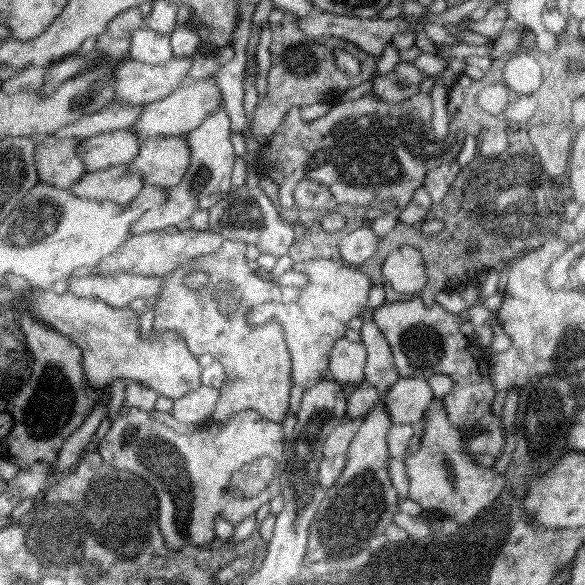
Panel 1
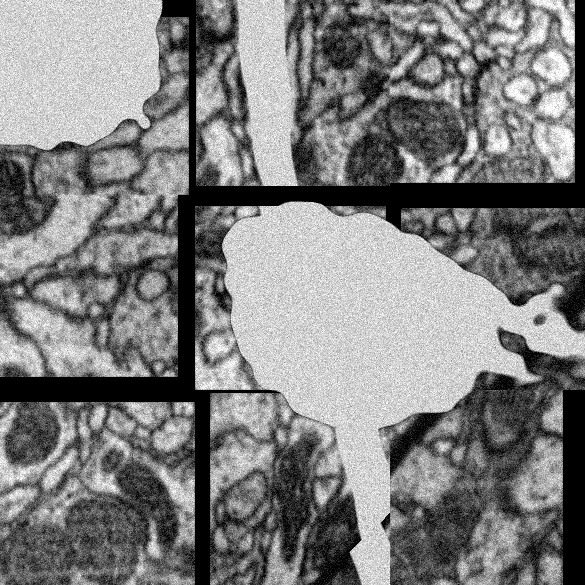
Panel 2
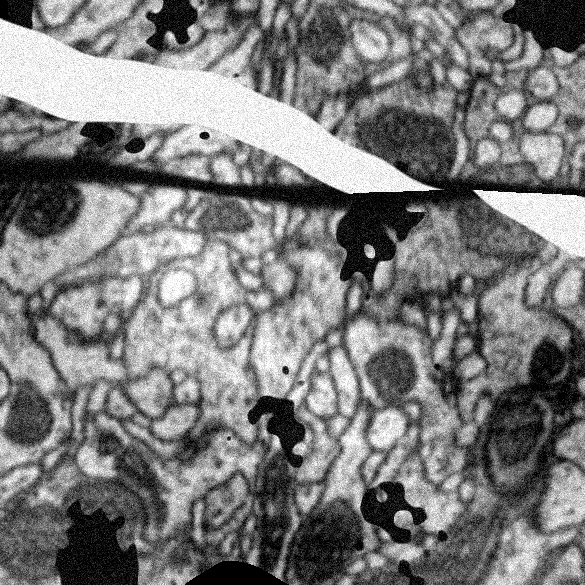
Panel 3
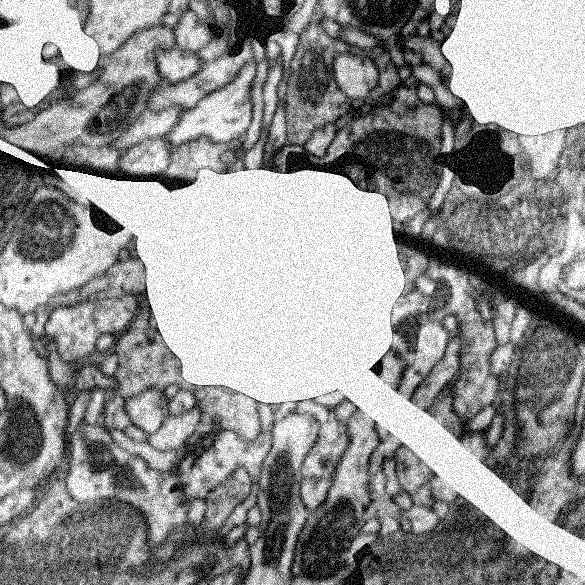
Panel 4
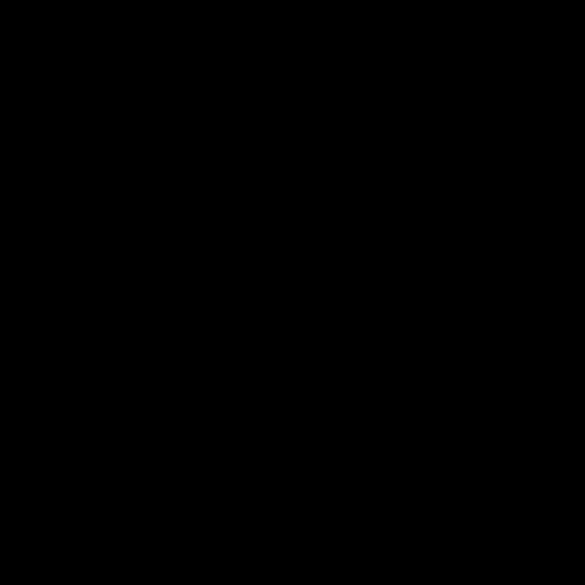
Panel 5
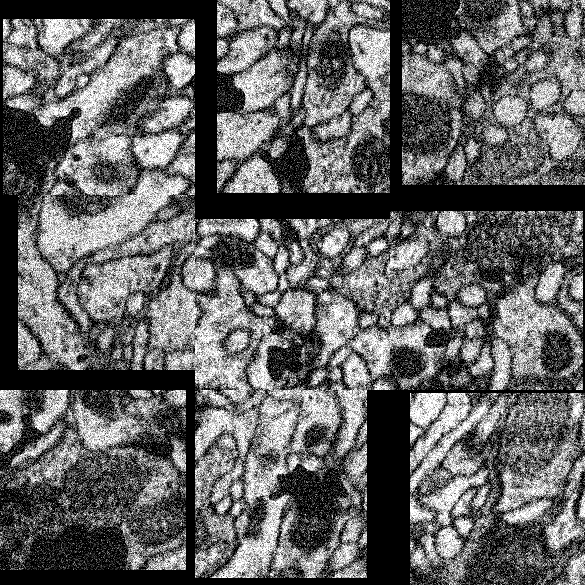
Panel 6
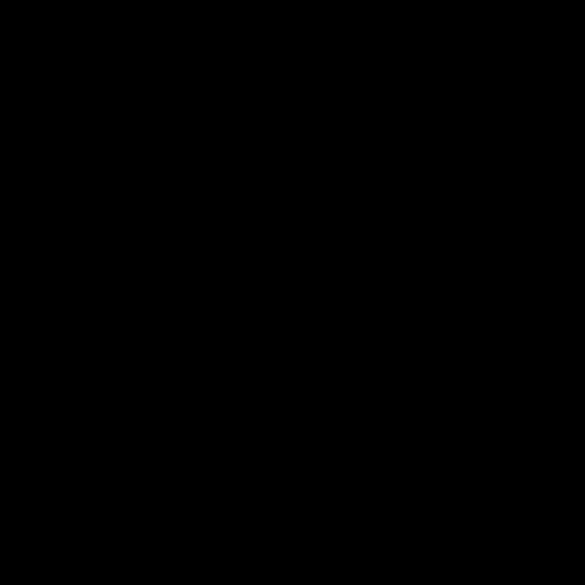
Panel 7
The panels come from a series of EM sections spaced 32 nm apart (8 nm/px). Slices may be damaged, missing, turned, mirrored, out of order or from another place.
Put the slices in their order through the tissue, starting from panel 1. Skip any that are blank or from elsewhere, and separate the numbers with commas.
1, 2, 3, 4, 6

